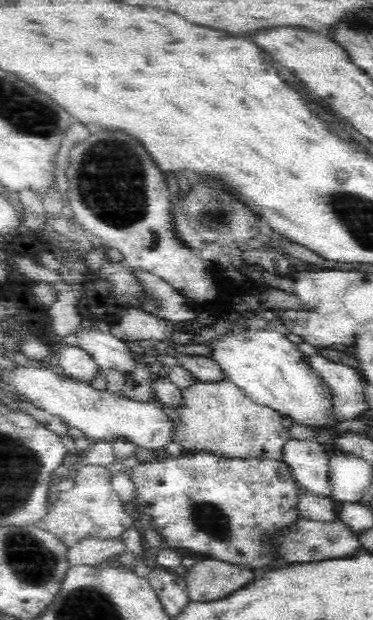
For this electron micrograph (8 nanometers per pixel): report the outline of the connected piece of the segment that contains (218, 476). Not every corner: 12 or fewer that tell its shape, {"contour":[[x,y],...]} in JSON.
{"contour":[[280,460],[129,470],[164,547],[280,563],[305,490]]}

